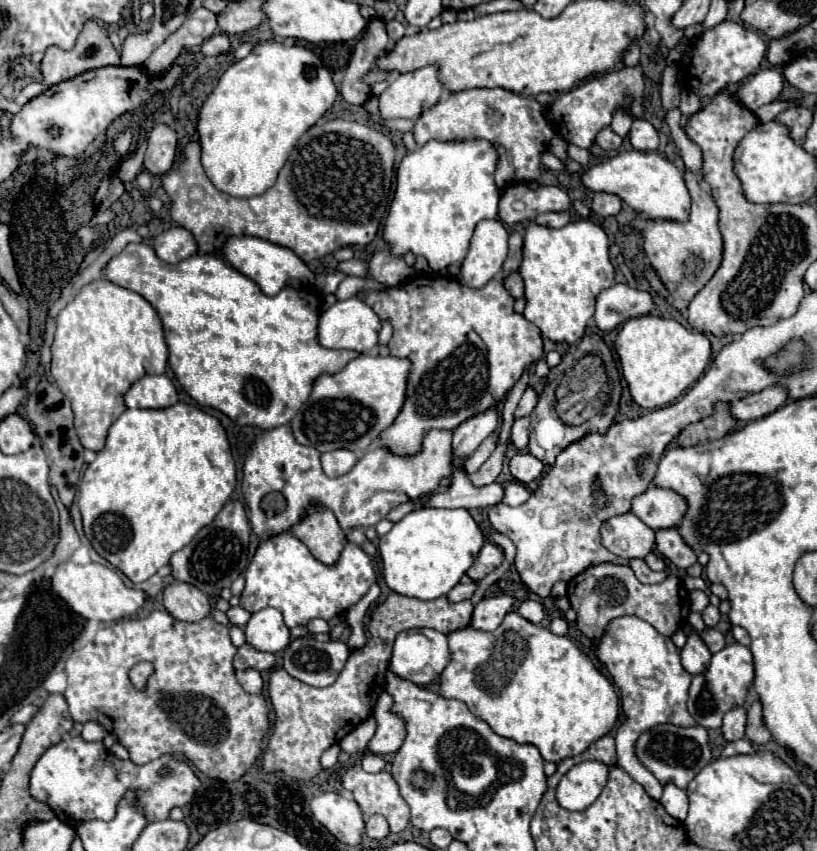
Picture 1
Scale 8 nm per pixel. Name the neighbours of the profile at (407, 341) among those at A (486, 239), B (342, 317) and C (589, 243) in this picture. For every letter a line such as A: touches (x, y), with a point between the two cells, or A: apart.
A: touches (478, 287)
B: touches (370, 306)
C: touches (533, 324)

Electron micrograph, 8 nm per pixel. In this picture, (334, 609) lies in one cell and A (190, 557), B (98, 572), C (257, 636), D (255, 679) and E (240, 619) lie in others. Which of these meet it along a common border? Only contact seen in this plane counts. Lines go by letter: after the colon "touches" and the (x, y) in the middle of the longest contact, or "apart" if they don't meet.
A: touches (246, 567)
B: apart
C: touches (278, 610)
D: apart
E: touches (246, 609)

